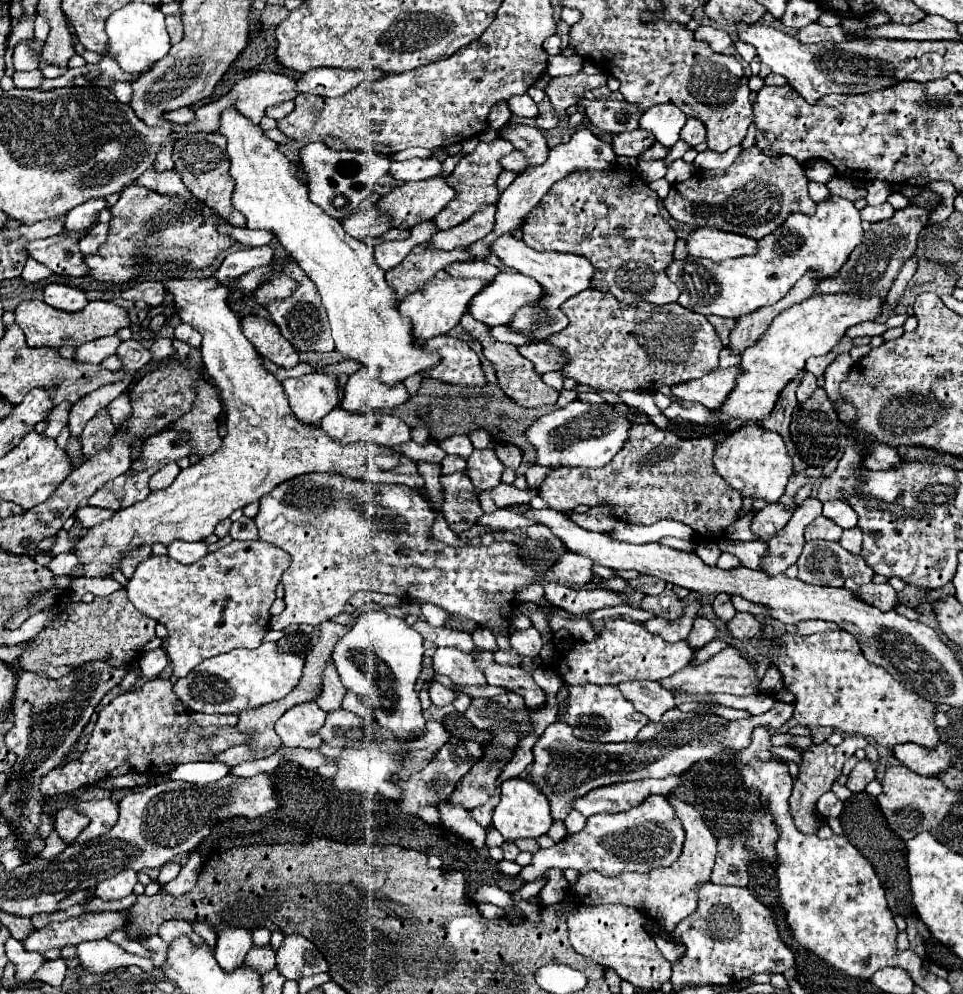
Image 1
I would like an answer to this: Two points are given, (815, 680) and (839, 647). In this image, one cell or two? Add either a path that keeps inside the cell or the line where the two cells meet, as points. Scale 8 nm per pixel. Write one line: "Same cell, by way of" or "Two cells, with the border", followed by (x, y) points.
Same cell, by way of (819, 649)

